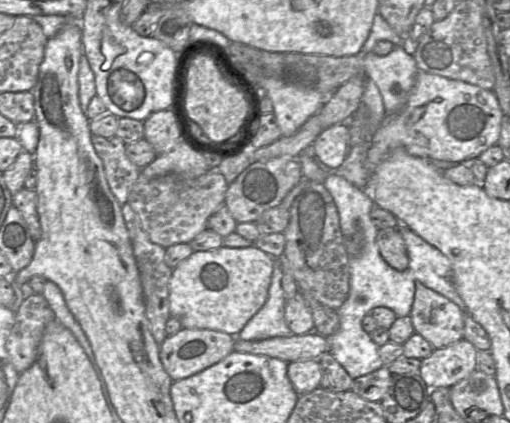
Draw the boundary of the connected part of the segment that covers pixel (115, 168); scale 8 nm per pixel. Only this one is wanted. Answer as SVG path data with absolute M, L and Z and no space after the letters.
M92 134L91 142L102 160L110 190L121 205L127 203L141 169L129 160L125 152L126 144L116 136L104 138Z

